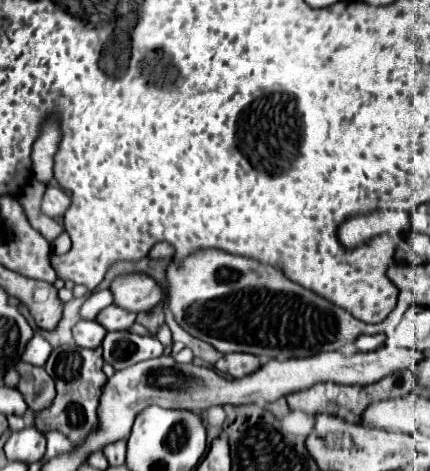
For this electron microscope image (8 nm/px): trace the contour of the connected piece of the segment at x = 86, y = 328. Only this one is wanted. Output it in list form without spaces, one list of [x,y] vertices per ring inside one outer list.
[[[78,321],[72,327],[72,337],[74,337],[76,345],[80,345],[80,347],[96,349],[96,347],[100,347],[104,335],[106,335],[106,329],[96,321]]]

